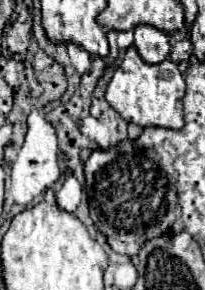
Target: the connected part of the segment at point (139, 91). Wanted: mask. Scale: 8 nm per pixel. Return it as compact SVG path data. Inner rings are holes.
M130 46L120 68L114 72L112 82L106 90L106 100L110 106L126 120L140 126L162 126L180 130L184 126L184 104L182 98L186 94L184 76L178 70L178 64L172 60L164 60L160 64L148 64L140 58L138 50Z

